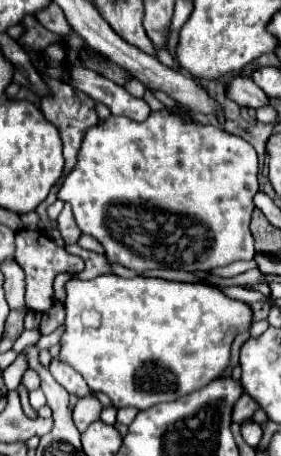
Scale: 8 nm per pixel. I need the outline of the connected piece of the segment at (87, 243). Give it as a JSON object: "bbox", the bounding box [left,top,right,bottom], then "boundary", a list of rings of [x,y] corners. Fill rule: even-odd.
{"bbox":[77,233,103,253],"boundary":[[[85,233],[79,237],[77,245],[81,245],[83,249],[89,249],[89,251],[95,251],[95,253],[103,253],[103,245],[101,245],[101,243],[99,243],[95,237],[85,235]]]}

